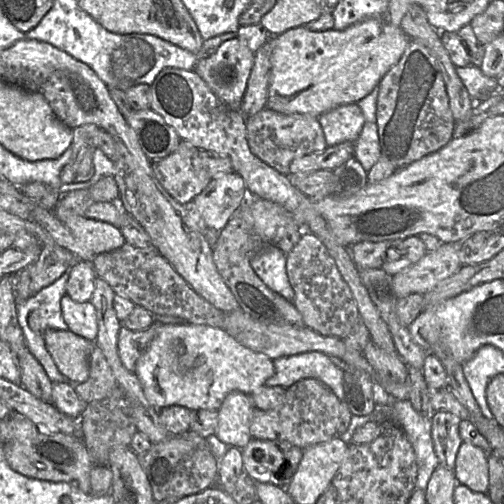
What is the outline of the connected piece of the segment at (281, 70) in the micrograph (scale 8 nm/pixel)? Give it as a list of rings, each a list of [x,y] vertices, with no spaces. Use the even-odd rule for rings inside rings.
[[[367,18],[344,30],[312,31],[302,26],[271,36],[270,39],[271,75],[266,107],[283,114],[309,114],[315,117],[341,105],[358,104],[398,63],[411,41],[400,26],[386,18]]]

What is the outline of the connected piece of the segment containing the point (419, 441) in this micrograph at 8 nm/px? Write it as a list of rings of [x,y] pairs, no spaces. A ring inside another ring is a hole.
[[[409,399],[395,400],[389,406],[389,418],[402,427],[418,463],[416,489],[426,490],[428,481],[439,465],[431,437],[431,418],[417,412]]]

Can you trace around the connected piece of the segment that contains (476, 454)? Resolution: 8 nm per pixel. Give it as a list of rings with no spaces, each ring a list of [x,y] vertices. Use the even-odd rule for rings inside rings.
[[[463,441],[455,460],[454,474],[460,484],[474,492],[487,493],[488,455],[481,448]]]

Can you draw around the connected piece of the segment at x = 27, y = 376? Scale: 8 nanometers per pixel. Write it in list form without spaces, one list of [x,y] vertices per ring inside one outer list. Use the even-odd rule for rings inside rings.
[[[29,350],[17,357],[17,364],[21,372],[21,385],[36,398],[51,402],[52,381],[44,368]]]

